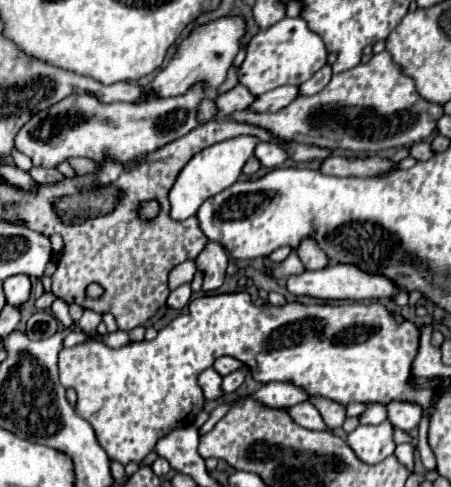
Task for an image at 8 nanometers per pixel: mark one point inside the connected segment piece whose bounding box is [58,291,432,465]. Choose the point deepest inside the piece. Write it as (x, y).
(132, 396)

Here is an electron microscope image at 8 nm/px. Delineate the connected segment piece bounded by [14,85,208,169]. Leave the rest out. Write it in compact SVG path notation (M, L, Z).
M194 85L186 95L180 95L180 97L152 99L148 103L132 103L132 105L128 105L128 103L100 103L92 95L68 95L60 103L32 115L30 121L24 123L22 129L16 133L14 147L20 153L28 155L32 159L34 167L46 167L46 169L54 169L70 157L86 157L96 165L100 165L106 159L124 165L128 161L138 159L140 155L148 155L148 153L168 145L170 141L180 139L182 135L186 135L188 131L198 127L196 107L198 107L198 101L204 99L206 95L208 93L206 93L204 85Z

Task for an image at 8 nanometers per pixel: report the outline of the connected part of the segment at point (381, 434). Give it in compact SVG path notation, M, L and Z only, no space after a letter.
M390 421L380 425L360 425L348 435L348 445L364 463L380 463L396 449L394 427Z

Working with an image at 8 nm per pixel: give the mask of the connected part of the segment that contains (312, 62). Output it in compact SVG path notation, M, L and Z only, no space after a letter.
M284 17L276 25L266 31L260 31L246 49L246 59L238 71L238 79L244 87L248 87L254 95L262 95L280 85L302 85L308 81L318 69L326 65L328 53L318 33L308 29L308 23L302 17L290 19Z

